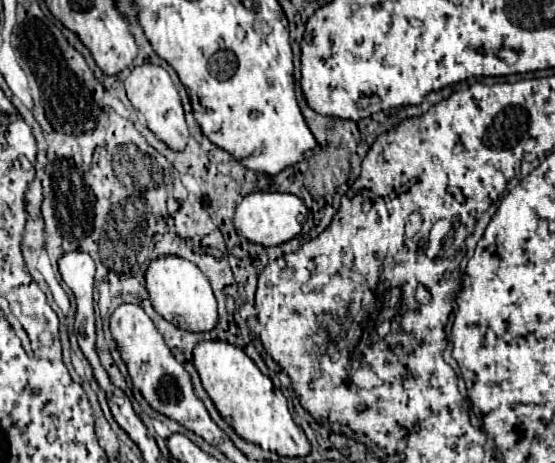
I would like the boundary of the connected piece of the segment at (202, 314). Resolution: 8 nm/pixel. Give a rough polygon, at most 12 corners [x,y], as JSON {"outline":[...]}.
{"outline":[[151,261],[153,309],[175,327],[217,325],[217,299],[195,263]]}

